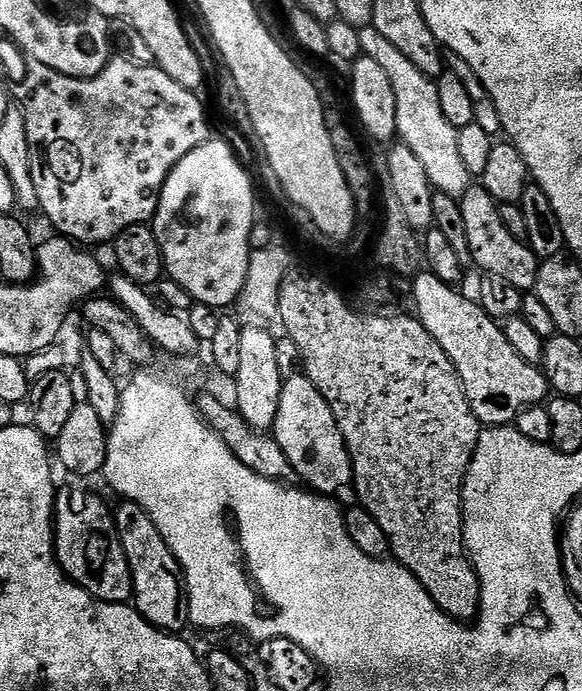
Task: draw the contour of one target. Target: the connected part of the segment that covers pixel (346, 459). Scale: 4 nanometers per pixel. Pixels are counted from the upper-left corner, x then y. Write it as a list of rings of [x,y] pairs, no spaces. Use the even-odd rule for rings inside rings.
[[[301,374],[284,381],[278,402],[274,438],[286,454],[297,477],[305,480],[307,487],[316,494],[336,494],[353,483],[352,459],[338,430],[338,422],[322,394]]]

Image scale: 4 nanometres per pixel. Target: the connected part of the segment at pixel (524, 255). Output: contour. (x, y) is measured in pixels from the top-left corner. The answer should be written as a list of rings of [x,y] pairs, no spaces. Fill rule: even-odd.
[[[473,186],[458,202],[462,210],[462,222],[466,224],[466,242],[471,263],[476,263],[489,277],[504,280],[514,286],[521,294],[528,294],[535,289],[541,261],[528,249],[527,243],[506,230],[500,217],[501,205],[482,186]]]

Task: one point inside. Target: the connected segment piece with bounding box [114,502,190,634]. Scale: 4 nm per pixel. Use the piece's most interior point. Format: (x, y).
(159, 587)

